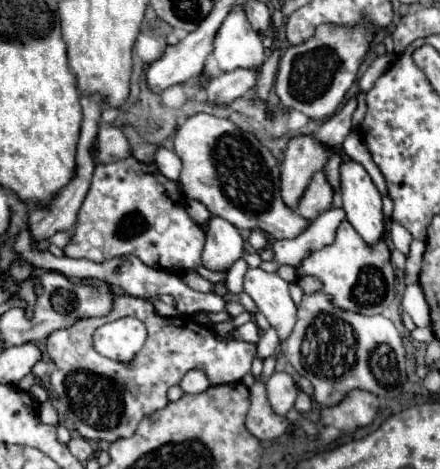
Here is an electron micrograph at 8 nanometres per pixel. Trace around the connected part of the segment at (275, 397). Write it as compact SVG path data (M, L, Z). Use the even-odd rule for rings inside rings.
M275 371L271 375L271 379L267 381L269 405L281 417L285 417L289 413L289 409L293 409L297 393L299 393L299 387L295 385L291 375L287 375L287 373L277 373Z

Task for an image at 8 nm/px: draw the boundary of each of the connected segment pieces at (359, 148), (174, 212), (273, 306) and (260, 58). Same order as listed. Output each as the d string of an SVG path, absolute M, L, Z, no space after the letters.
M351 131L351 133L347 135L347 139L345 139L345 143L343 143L343 151L345 151L353 161L361 163L361 165L365 167L365 171L371 175L375 187L377 187L383 195L387 195L385 179L383 179L381 171L375 167L375 163L373 163L373 159L371 159L371 153L369 153L367 145L365 145L363 139L357 135L357 131Z
M133 157L97 165L91 187L85 195L71 241L65 247L67 255L139 255L153 269L169 273L197 271L205 231L195 223L183 205L177 181L169 181L159 173L157 165L141 163Z
M247 269L245 273L245 293L255 301L259 313L277 329L281 341L287 339L291 327L295 325L297 307L289 295L289 283L277 273L267 273L259 269Z
M235 7L217 31L213 57L225 73L233 69L259 71L263 67L265 47L261 43L261 35L247 23L241 7Z

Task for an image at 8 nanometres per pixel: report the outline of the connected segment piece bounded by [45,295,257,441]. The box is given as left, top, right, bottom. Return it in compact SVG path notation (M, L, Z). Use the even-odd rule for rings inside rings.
M113 295L113 307L103 317L79 319L79 323L69 329L53 331L47 337L45 349L55 365L49 375L51 389L63 403L67 403L67 409L73 415L69 419L73 419L77 433L83 439L95 441L131 437L145 415L151 415L169 403L167 389L179 385L187 371L201 369L211 385L235 383L251 371L251 361L257 353L255 345L223 339L215 331L199 325L193 317L161 317L151 301L129 295ZM127 315L137 317L147 327L143 349L129 363L113 361L97 353L93 349L93 331L103 323Z

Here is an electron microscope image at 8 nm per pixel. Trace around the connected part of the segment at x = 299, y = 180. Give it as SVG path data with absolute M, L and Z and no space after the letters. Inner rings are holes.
M293 137L281 165L281 197L289 209L297 209L313 175L323 169L327 151L313 137Z

